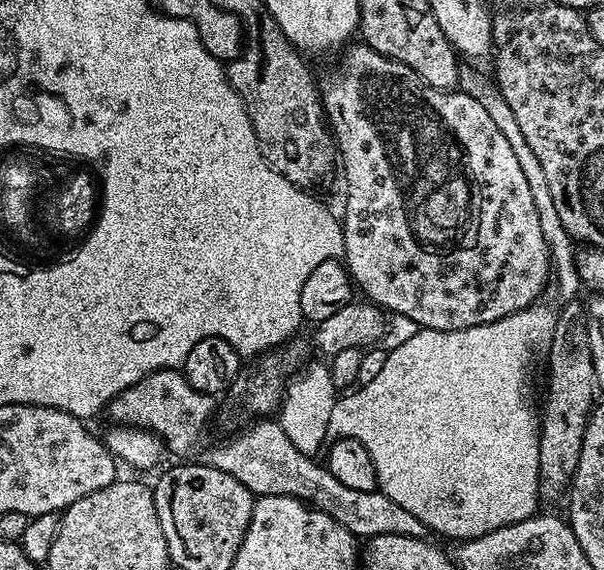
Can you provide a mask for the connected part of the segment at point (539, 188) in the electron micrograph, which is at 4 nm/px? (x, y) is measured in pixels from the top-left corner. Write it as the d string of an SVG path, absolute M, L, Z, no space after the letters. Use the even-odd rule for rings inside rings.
M463 65L458 72L457 89L484 104L496 128L500 128L500 133L508 139L508 145L528 179L532 200L536 200L536 212L540 212L540 228L548 244L552 284L547 285L545 294L541 294L527 310L518 310L492 324L463 330L415 329L411 338L404 339L394 351L391 349L387 353L384 368L380 368L375 378L337 399L327 428L331 439L360 440L360 444L368 448L368 456L372 456L372 464L376 464L377 489L388 496L388 500L396 500L400 508L412 512L416 520L426 525L427 531L434 533L435 530L453 540L479 538L488 532L496 532L496 528L534 517L539 509L540 418L536 413L536 402L534 406L530 399L530 365L534 362L534 350L541 346L543 349L544 340L552 336L564 303L575 301L580 291L576 242L564 224L560 224L560 216L556 216L556 204L552 204L552 192L548 192L544 168L540 168L536 152L528 148L528 140L524 140L524 132L520 132L520 124L516 124L516 116L512 108L508 108L504 96L478 70L481 69Z

